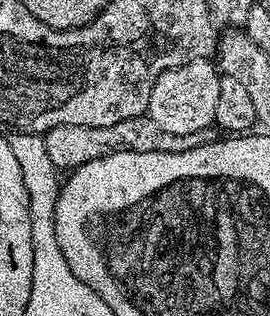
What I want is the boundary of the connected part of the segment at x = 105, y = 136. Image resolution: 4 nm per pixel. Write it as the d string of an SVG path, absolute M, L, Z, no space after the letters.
M147 114L133 116L129 120L121 120L108 126L61 124L43 135L45 152L60 172L76 170L81 164L89 164L89 160L104 158L113 152L189 152L189 148L204 146L216 141L216 138L217 130L214 125L201 128L201 132L174 134L165 132L165 128L161 128L161 124L157 124Z

